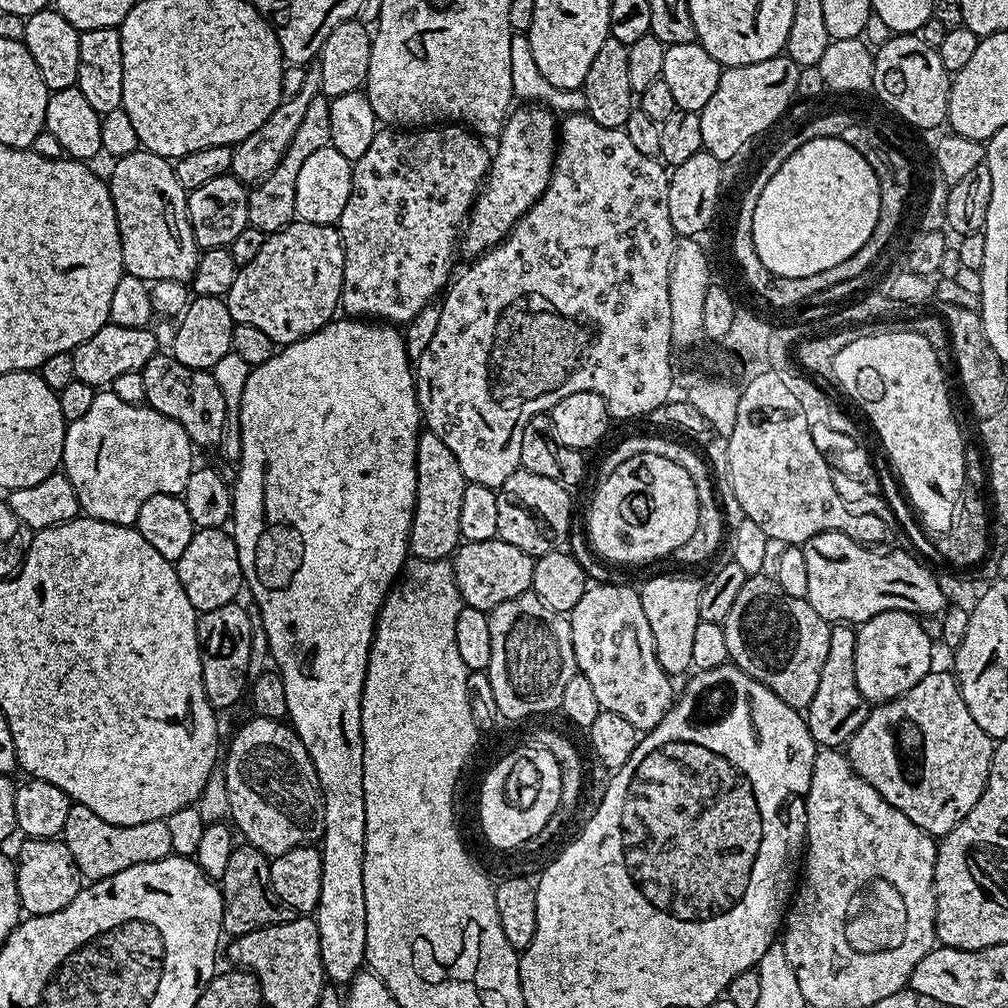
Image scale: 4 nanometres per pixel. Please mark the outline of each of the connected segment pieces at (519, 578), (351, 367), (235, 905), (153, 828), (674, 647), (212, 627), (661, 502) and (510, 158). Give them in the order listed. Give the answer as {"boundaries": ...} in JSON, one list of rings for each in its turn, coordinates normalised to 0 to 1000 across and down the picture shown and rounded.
{"boundaries":[[[[495,534],[482,538],[457,539],[447,553],[446,559],[457,596],[465,603],[473,603],[483,608],[498,597],[506,593],[514,593],[525,586],[532,561],[529,552]]],[[[330,315],[330,316],[328,316],[328,317],[326,317],[326,318],[325,318],[325,320],[324,320],[324,321],[321,321],[321,322],[319,322],[319,324],[318,324],[318,325],[317,325],[317,326],[315,326],[315,327],[314,327],[314,329],[313,329],[313,330],[312,330],[312,331],[308,331],[308,332],[307,332],[307,333],[305,333],[305,334],[304,334],[304,335],[300,335],[300,336],[299,336],[299,337],[297,337],[297,338],[296,338],[296,339],[292,339],[292,340],[291,340],[291,341],[284,341],[284,342],[281,342],[281,344],[279,344],[279,345],[278,345],[278,346],[277,346],[277,347],[276,347],[276,348],[275,348],[275,349],[273,349],[273,350],[272,350],[272,351],[271,351],[271,352],[270,352],[270,354],[269,354],[269,355],[268,355],[268,359],[260,359],[260,360],[259,360],[259,361],[255,361],[255,362],[253,362],[253,364],[251,364],[251,365],[250,365],[250,366],[249,366],[249,368],[247,368],[247,371],[246,371],[246,374],[245,374],[245,375],[244,375],[244,381],[243,381],[243,385],[242,385],[242,386],[241,386],[241,387],[240,387],[240,393],[239,393],[239,403],[238,403],[238,421],[239,421],[239,452],[238,452],[238,455],[237,455],[237,457],[236,457],[236,463],[238,463],[238,465],[236,465],[236,466],[235,466],[235,468],[234,468],[234,480],[233,480],[233,476],[232,476],[232,479],[231,479],[231,480],[230,480],[230,481],[229,481],[229,485],[230,485],[230,515],[229,515],[229,517],[228,517],[228,531],[229,531],[229,533],[230,533],[230,537],[231,537],[231,538],[232,538],[232,539],[233,539],[233,540],[234,540],[234,545],[235,545],[235,546],[236,546],[236,558],[237,558],[237,559],[238,559],[238,561],[239,561],[239,562],[240,562],[240,569],[241,569],[241,570],[242,570],[242,579],[243,579],[243,580],[245,580],[245,582],[247,582],[247,581],[248,581],[248,582],[250,582],[250,595],[251,595],[251,597],[252,597],[252,598],[254,598],[254,603],[255,603],[255,605],[256,605],[256,606],[258,606],[258,615],[257,615],[257,611],[256,611],[256,619],[257,619],[257,622],[258,622],[258,619],[259,619],[259,621],[260,621],[260,622],[262,622],[262,631],[263,631],[263,633],[264,633],[264,634],[266,634],[266,647],[267,647],[267,649],[268,649],[268,650],[270,650],[270,655],[271,655],[271,657],[272,657],[272,658],[274,658],[274,659],[271,659],[271,660],[272,660],[272,663],[273,663],[273,666],[275,666],[275,667],[277,667],[277,668],[278,668],[278,672],[279,672],[279,673],[280,673],[280,677],[281,677],[281,678],[282,678],[282,680],[283,680],[283,681],[284,681],[284,700],[285,700],[285,701],[286,701],[286,708],[285,708],[285,713],[286,713],[286,714],[287,714],[287,715],[288,715],[288,720],[289,720],[289,722],[291,722],[291,724],[292,724],[292,725],[293,725],[293,726],[294,726],[294,727],[295,727],[295,728],[296,728],[296,732],[297,732],[297,733],[298,733],[298,735],[299,735],[299,736],[300,736],[300,740],[304,740],[304,744],[305,744],[305,745],[306,745],[306,747],[307,747],[307,748],[308,748],[308,756],[312,756],[312,764],[313,764],[313,765],[313,765],[313,767],[314,767],[314,768],[315,768],[315,776],[316,776],[316,777],[317,777],[317,783],[318,783],[318,784],[319,784],[319,788],[320,788],[320,789],[321,789],[321,827],[320,827],[320,830],[319,830],[319,836],[318,836],[318,837],[317,837],[317,838],[316,838],[316,843],[317,843],[317,850],[318,850],[318,851],[319,851],[319,887],[315,887],[315,899],[314,899],[314,900],[313,900],[313,903],[313,903],[313,906],[312,906],[312,912],[313,912],[313,914],[313,914],[313,918],[314,918],[314,919],[315,919],[315,938],[319,938],[319,958],[320,958],[320,959],[321,959],[321,967],[322,967],[322,969],[324,969],[324,971],[325,971],[325,972],[326,972],[326,973],[328,973],[328,975],[330,975],[330,976],[332,976],[332,977],[334,977],[334,978],[344,978],[344,977],[346,977],[346,976],[348,976],[348,974],[349,974],[349,971],[351,971],[351,970],[352,970],[352,968],[353,968],[353,966],[354,966],[354,964],[356,964],[356,963],[358,963],[358,961],[360,961],[360,960],[361,960],[361,959],[362,959],[362,956],[363,956],[363,949],[362,949],[362,946],[361,946],[361,943],[362,943],[362,942],[363,942],[363,887],[362,887],[362,886],[361,886],[361,880],[360,880],[360,879],[359,879],[359,855],[360,855],[360,854],[361,854],[361,828],[362,828],[362,827],[363,827],[363,792],[362,792],[362,791],[361,791],[361,785],[360,785],[360,784],[359,784],[359,768],[360,768],[360,767],[361,767],[361,729],[360,729],[360,728],[359,728],[359,688],[360,688],[360,688],[361,688],[361,678],[362,678],[362,677],[363,677],[363,661],[364,661],[364,660],[365,660],[365,646],[367,646],[367,645],[368,645],[368,644],[369,644],[369,633],[370,633],[370,631],[371,631],[371,629],[372,629],[372,628],[373,628],[373,611],[374,611],[374,610],[375,610],[375,609],[376,609],[376,607],[377,607],[377,603],[378,603],[378,602],[379,602],[379,600],[380,600],[380,599],[381,599],[381,594],[382,594],[382,593],[383,593],[383,592],[384,592],[384,591],[385,591],[385,589],[386,589],[386,587],[388,587],[388,586],[389,586],[389,584],[390,584],[390,582],[391,582],[391,580],[392,580],[392,578],[393,578],[393,576],[394,576],[394,575],[396,575],[396,574],[397,574],[397,572],[398,572],[398,570],[399,570],[399,568],[400,568],[400,567],[401,567],[401,566],[402,566],[402,563],[403,563],[403,557],[404,557],[404,556],[405,556],[405,555],[406,555],[406,552],[407,552],[407,549],[406,549],[406,546],[405,546],[405,531],[406,531],[406,530],[407,530],[407,522],[408,522],[408,521],[409,521],[409,507],[410,507],[410,506],[411,506],[411,502],[412,502],[412,501],[413,501],[413,443],[414,443],[414,442],[415,442],[415,435],[416,435],[416,434],[417,434],[417,430],[418,430],[418,428],[419,428],[419,410],[418,410],[418,408],[417,408],[417,400],[416,400],[416,399],[415,399],[415,395],[414,395],[414,394],[413,394],[413,375],[412,375],[412,372],[411,372],[411,363],[410,363],[410,360],[409,360],[409,359],[408,359],[408,358],[407,358],[407,357],[406,357],[406,355],[405,355],[405,352],[404,352],[404,351],[403,351],[403,343],[402,343],[402,342],[401,342],[401,335],[400,335],[400,332],[399,332],[399,329],[398,329],[398,326],[397,326],[397,325],[396,325],[396,324],[393,324],[393,323],[390,323],[390,322],[388,322],[388,321],[386,321],[386,320],[384,320],[384,319],[370,319],[370,318],[368,318],[368,317],[366,317],[366,316],[364,316],[364,315]]],[[[242,835],[231,840],[228,856],[224,859],[224,867],[216,874],[218,886],[222,888],[220,903],[221,924],[233,931],[240,927],[248,927],[252,923],[260,923],[264,919],[276,919],[280,915],[288,915],[292,906],[276,887],[272,887],[272,879],[268,879],[268,853],[260,843],[251,837]]],[[[74,796],[69,800],[69,809],[65,812],[62,832],[69,847],[73,847],[73,855],[80,870],[88,874],[100,873],[109,867],[117,867],[117,863],[125,863],[141,855],[157,855],[172,848],[166,813],[137,815],[137,819],[117,819],[97,812],[93,804]]],[[[647,571],[639,580],[634,580],[637,605],[641,609],[641,617],[645,617],[645,629],[649,629],[653,661],[657,661],[664,672],[672,673],[687,663],[685,648],[688,625],[695,615],[692,609],[695,582],[693,574],[686,575],[683,571]]],[[[231,597],[225,599],[224,601],[216,601],[216,605],[208,605],[207,607],[197,608],[196,614],[194,616],[194,624],[196,625],[196,641],[198,642],[198,652],[200,653],[200,681],[204,685],[204,692],[208,696],[208,700],[215,704],[221,704],[221,702],[230,702],[238,693],[243,693],[244,684],[248,679],[248,670],[246,671],[246,662],[250,659],[250,619],[252,623],[252,615],[246,612],[246,607],[244,604],[238,600],[238,597]]],[[[633,450],[594,478],[595,485],[588,490],[583,504],[581,527],[588,545],[600,557],[624,562],[663,554],[690,528],[692,486],[688,486],[685,470],[673,458],[653,450]]],[[[516,105],[516,108],[514,107],[505,110],[504,118],[500,121],[500,128],[491,140],[491,143],[493,142],[492,151],[490,147],[490,154],[484,164],[484,173],[480,177],[468,209],[464,211],[462,225],[459,227],[458,237],[454,242],[455,249],[459,253],[461,250],[464,256],[479,254],[485,246],[491,246],[503,234],[505,228],[524,211],[526,204],[530,204],[530,200],[534,200],[534,196],[542,188],[548,176],[548,169],[552,165],[554,119],[551,117],[553,118],[553,116],[540,105]]]]}

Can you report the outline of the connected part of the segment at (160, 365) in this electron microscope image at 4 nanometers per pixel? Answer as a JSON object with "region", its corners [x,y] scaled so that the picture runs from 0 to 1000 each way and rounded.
{"region":[[[156,351],[153,355],[149,355],[149,359],[145,359],[139,370],[145,383],[147,404],[157,407],[157,411],[165,411],[165,415],[173,415],[173,419],[177,419],[177,423],[181,423],[181,427],[185,427],[185,431],[190,434],[190,439],[195,445],[213,445],[217,441],[225,419],[224,398],[209,368],[181,363],[181,359],[174,357],[170,351]]]}

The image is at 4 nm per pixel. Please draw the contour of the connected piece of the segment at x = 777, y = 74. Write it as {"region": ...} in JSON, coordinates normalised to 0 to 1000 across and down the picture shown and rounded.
{"region":[[[780,54],[760,58],[756,62],[737,63],[731,67],[719,66],[714,72],[712,89],[708,89],[704,101],[700,101],[698,108],[693,111],[696,121],[697,150],[708,153],[708,157],[716,161],[728,158],[749,135],[756,134],[781,109],[782,102],[790,95],[794,69],[794,64],[788,63]]]}

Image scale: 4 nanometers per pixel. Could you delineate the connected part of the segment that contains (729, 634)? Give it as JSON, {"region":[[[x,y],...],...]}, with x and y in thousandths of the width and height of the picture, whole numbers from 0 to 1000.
{"region":[[[743,570],[736,581],[728,602],[717,618],[720,625],[720,645],[722,654],[729,662],[735,663],[744,673],[756,677],[780,700],[791,704],[801,704],[812,685],[812,673],[815,673],[815,660],[819,658],[819,648],[823,646],[823,619],[802,600],[801,594],[785,592],[770,579],[769,574],[753,570]]]}

